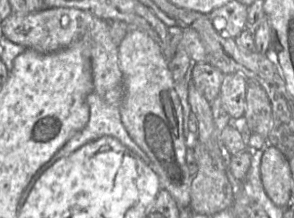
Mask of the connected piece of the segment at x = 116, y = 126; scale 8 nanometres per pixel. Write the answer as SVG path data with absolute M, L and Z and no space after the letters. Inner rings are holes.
M92 92L86 97L89 106L89 120L86 126L73 135L55 155L45 163L35 174L35 181L50 165L63 162L64 153L74 152L83 145L102 136L112 136L136 153L146 165L152 168L152 161L142 148L129 136L122 124L120 106L105 102L99 95Z

